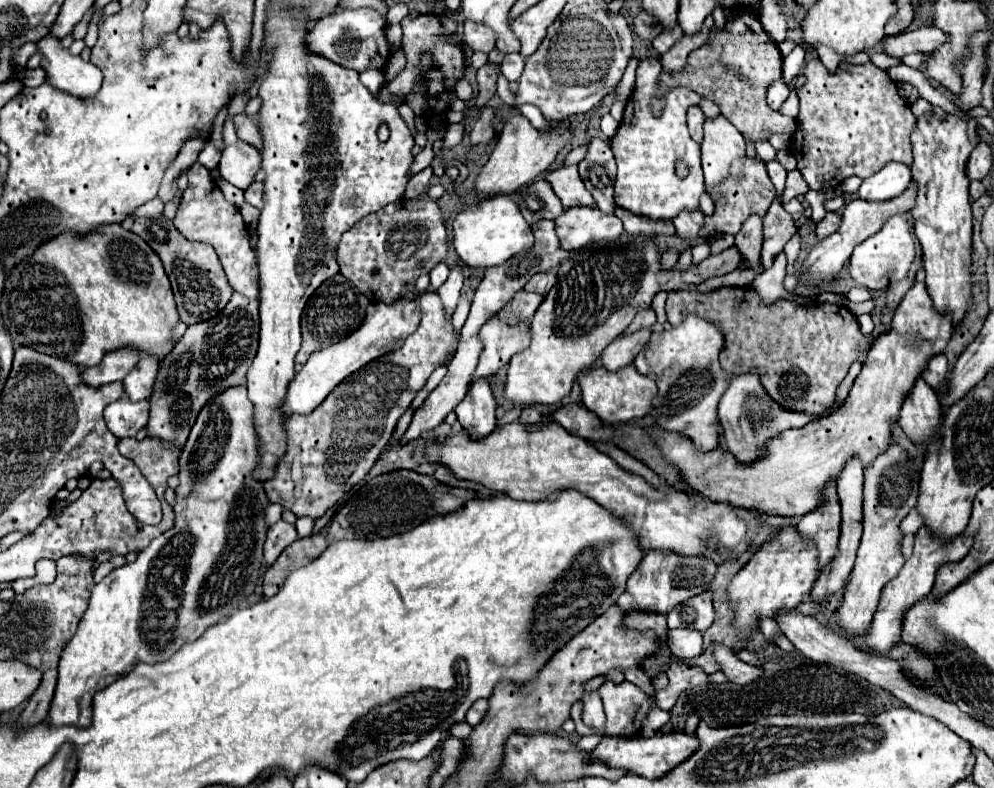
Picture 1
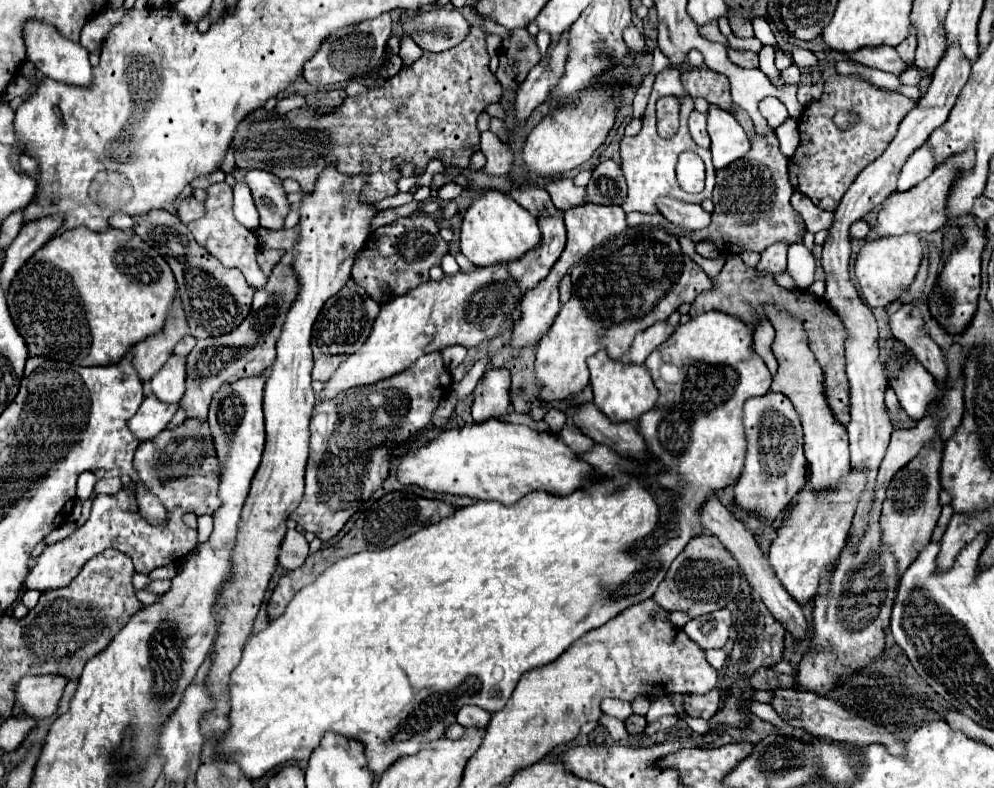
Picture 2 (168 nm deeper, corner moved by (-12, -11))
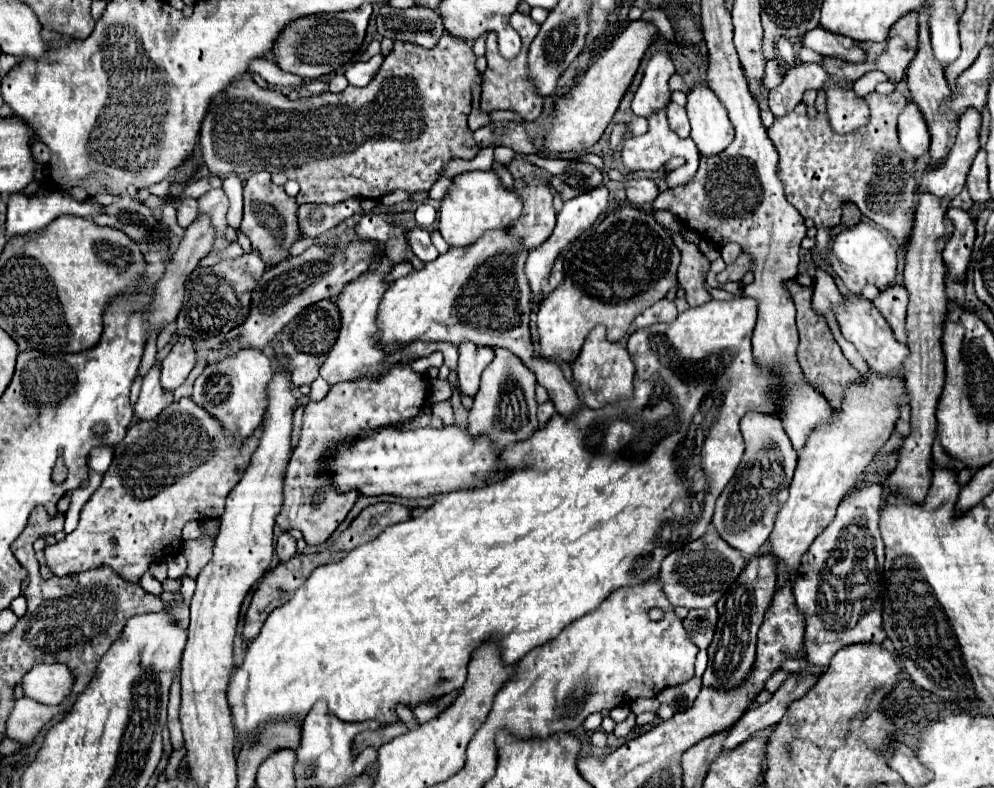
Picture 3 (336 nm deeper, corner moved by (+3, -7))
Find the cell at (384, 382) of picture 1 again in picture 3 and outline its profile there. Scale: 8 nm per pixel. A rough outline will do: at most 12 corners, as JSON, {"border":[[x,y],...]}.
{"border":[[396,364],[308,402],[284,476],[282,530],[326,542],[358,492],[316,474],[332,442],[412,420],[428,378]]}

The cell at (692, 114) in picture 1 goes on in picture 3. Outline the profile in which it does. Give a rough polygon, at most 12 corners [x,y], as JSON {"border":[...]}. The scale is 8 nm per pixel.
{"border":[[676,102],[666,106],[670,128],[682,136],[690,136],[686,110]]}

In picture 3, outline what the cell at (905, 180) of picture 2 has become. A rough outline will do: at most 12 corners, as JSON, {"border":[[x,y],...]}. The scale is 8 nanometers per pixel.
{"border":[[918,104],[898,116],[900,144],[910,156],[928,152],[930,132]]}

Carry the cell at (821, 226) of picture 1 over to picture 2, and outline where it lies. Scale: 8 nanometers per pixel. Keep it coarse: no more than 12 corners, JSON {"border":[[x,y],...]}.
{"border":[[865,220],[851,224],[849,236],[853,240],[865,240],[869,226]]}

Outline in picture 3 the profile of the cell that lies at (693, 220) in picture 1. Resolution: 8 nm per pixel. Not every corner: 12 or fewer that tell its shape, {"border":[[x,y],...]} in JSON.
{"border":[[648,178],[624,180],[628,200],[638,206],[660,194]]}

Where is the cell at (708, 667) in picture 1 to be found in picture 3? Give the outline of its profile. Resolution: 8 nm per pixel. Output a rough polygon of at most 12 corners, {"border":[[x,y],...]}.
{"border":[[778,670],[766,682],[766,690],[774,692],[790,678],[790,673]]}

